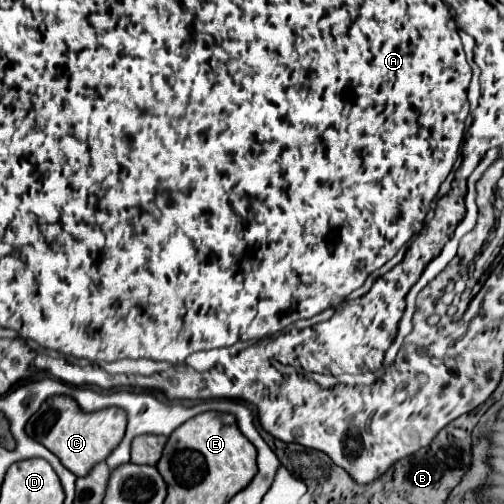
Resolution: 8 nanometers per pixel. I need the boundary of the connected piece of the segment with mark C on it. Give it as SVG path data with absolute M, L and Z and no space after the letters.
M62 395L46 399L26 423L26 433L44 447L48 447L60 459L60 463L78 477L88 475L96 463L104 461L118 447L124 437L124 431L126 413L122 409L108 407L96 413L84 413L72 397Z

